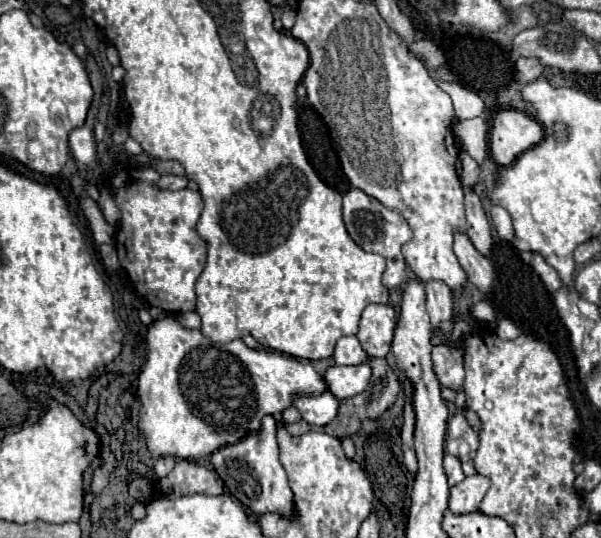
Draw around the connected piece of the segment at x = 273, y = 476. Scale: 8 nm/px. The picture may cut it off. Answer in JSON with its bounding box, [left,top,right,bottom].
[212,416,296,520]

